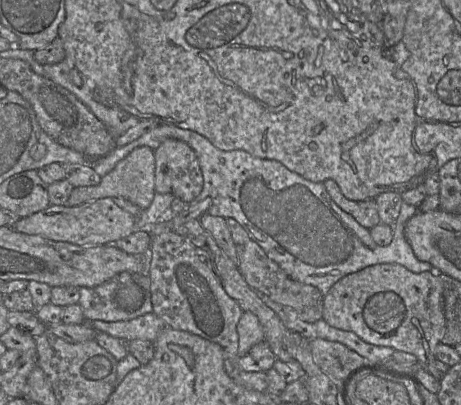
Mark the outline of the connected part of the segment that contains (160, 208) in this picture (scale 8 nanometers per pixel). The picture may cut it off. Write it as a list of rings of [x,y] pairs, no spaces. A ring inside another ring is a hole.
[[[155,192],[152,203],[146,209],[140,209],[123,197],[111,198],[118,206],[134,216],[136,229],[149,228],[165,217],[173,217],[170,216],[170,208],[175,196],[170,193]]]

